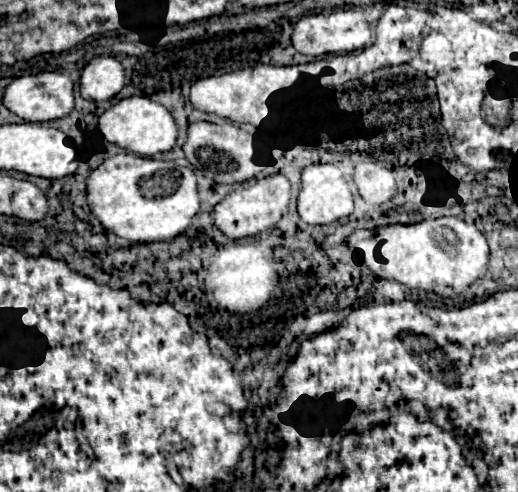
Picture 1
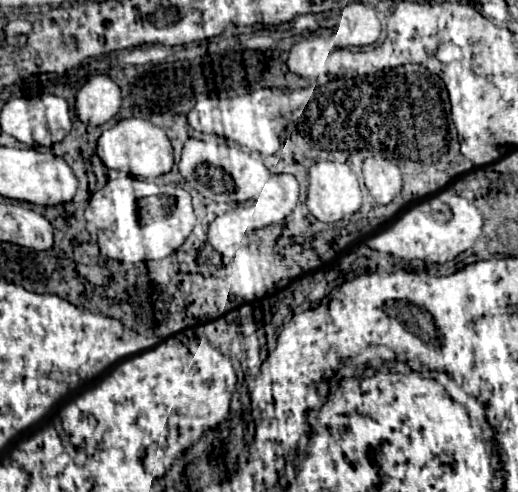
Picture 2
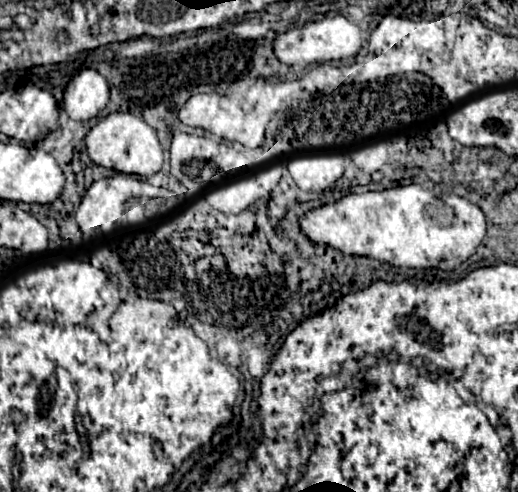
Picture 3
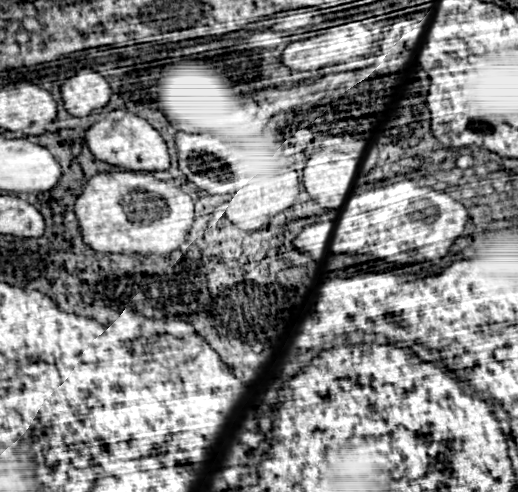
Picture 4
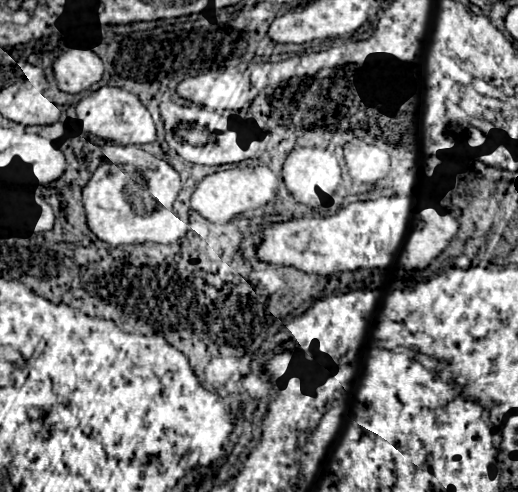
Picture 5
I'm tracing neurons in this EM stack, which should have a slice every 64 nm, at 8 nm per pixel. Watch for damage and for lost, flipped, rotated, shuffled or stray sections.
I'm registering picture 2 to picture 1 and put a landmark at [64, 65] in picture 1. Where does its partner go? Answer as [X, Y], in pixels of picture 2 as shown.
[66, 87]

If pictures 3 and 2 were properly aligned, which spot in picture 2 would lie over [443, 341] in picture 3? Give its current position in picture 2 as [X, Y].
[432, 327]

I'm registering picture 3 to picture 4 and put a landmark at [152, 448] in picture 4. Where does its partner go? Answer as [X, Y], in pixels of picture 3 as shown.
[122, 433]

